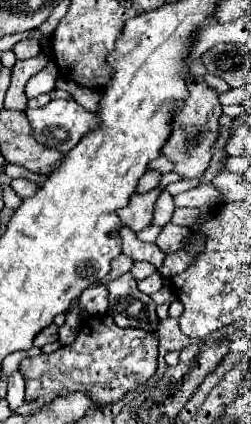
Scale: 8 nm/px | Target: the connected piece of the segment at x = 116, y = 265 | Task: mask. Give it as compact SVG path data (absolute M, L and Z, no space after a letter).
M120 253L120 255L112 261L112 269L110 269L110 273L108 273L108 279L104 279L102 283L108 283L108 281L124 275L126 271L130 271L130 267L132 267L132 265L130 265L130 257L124 255L124 253Z

